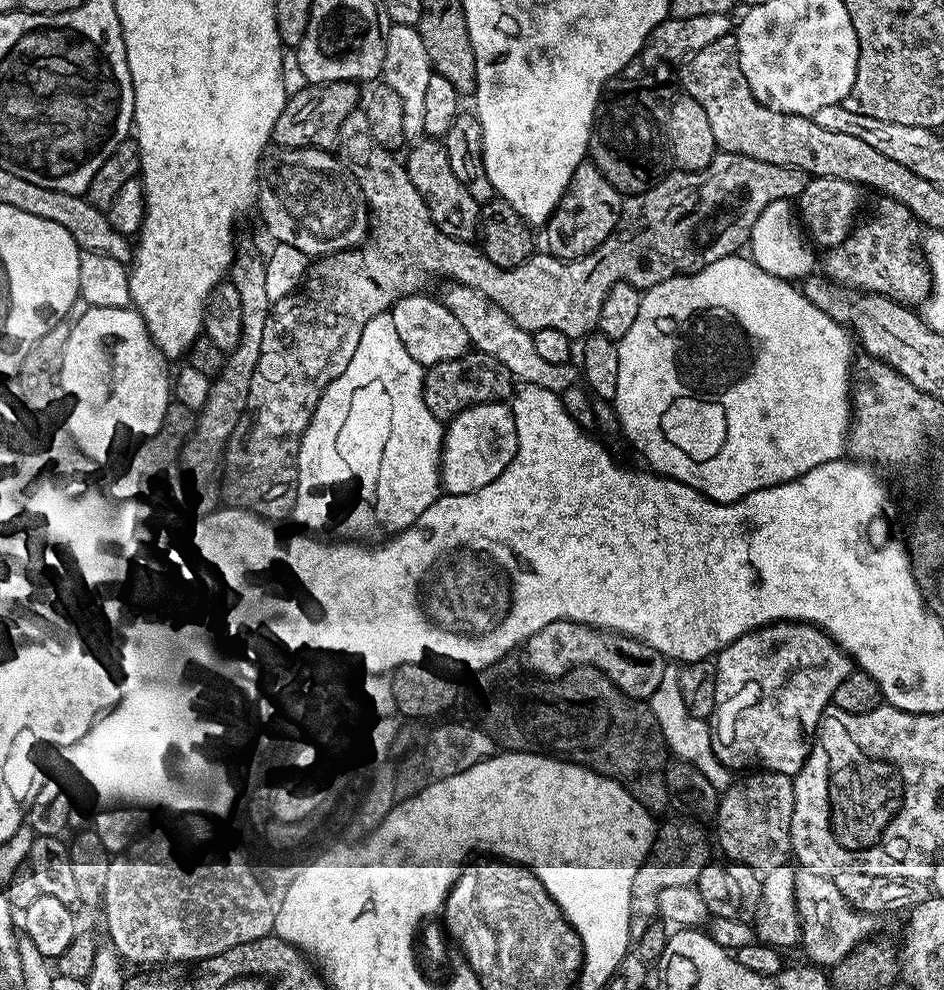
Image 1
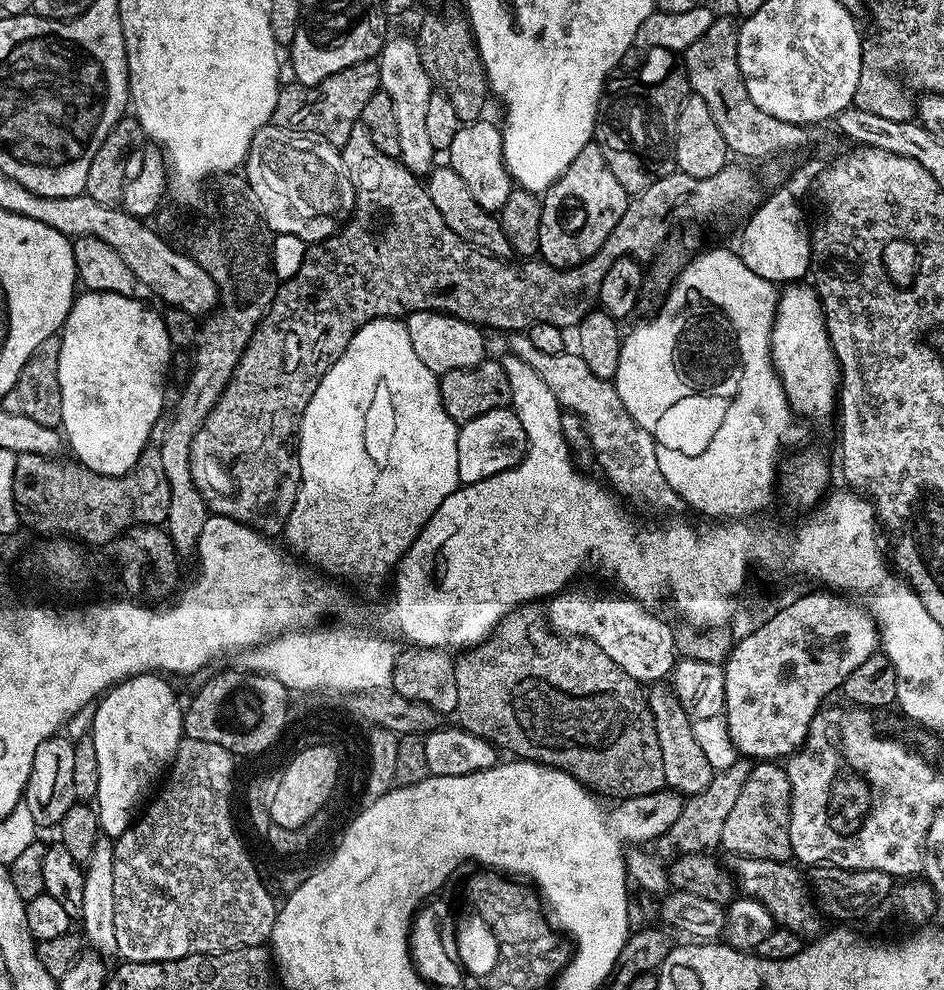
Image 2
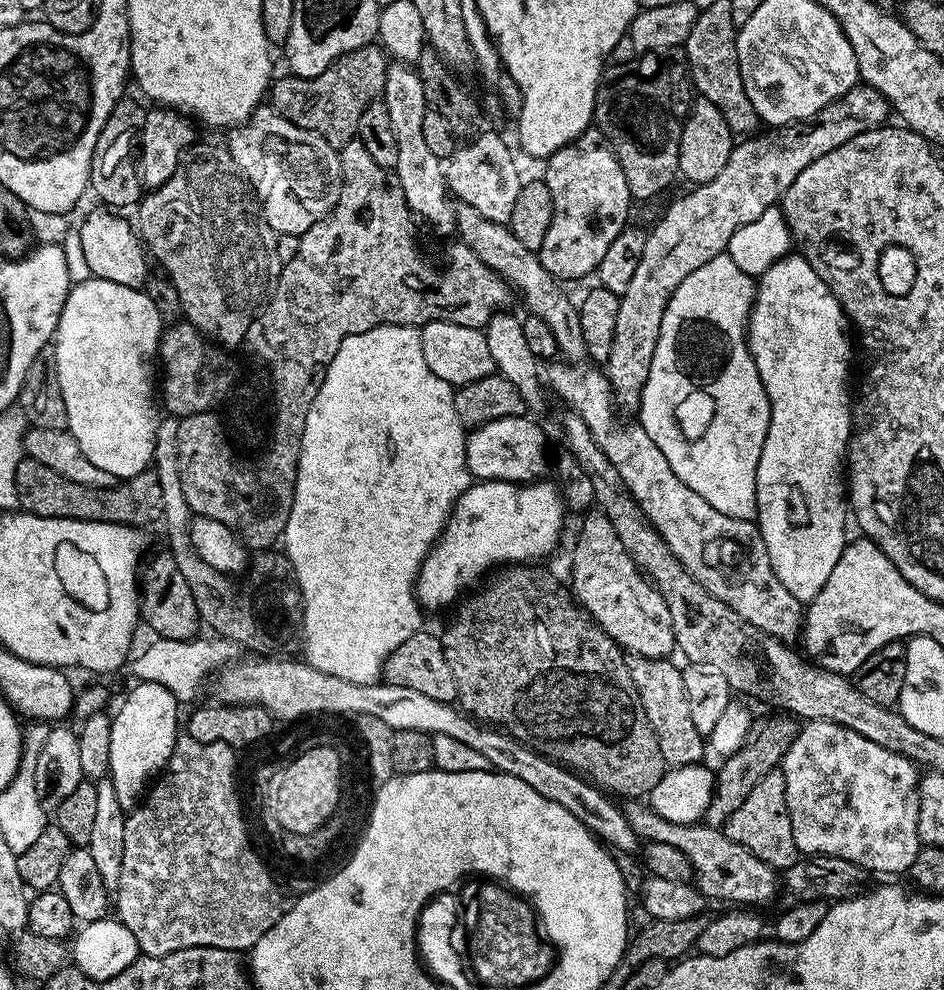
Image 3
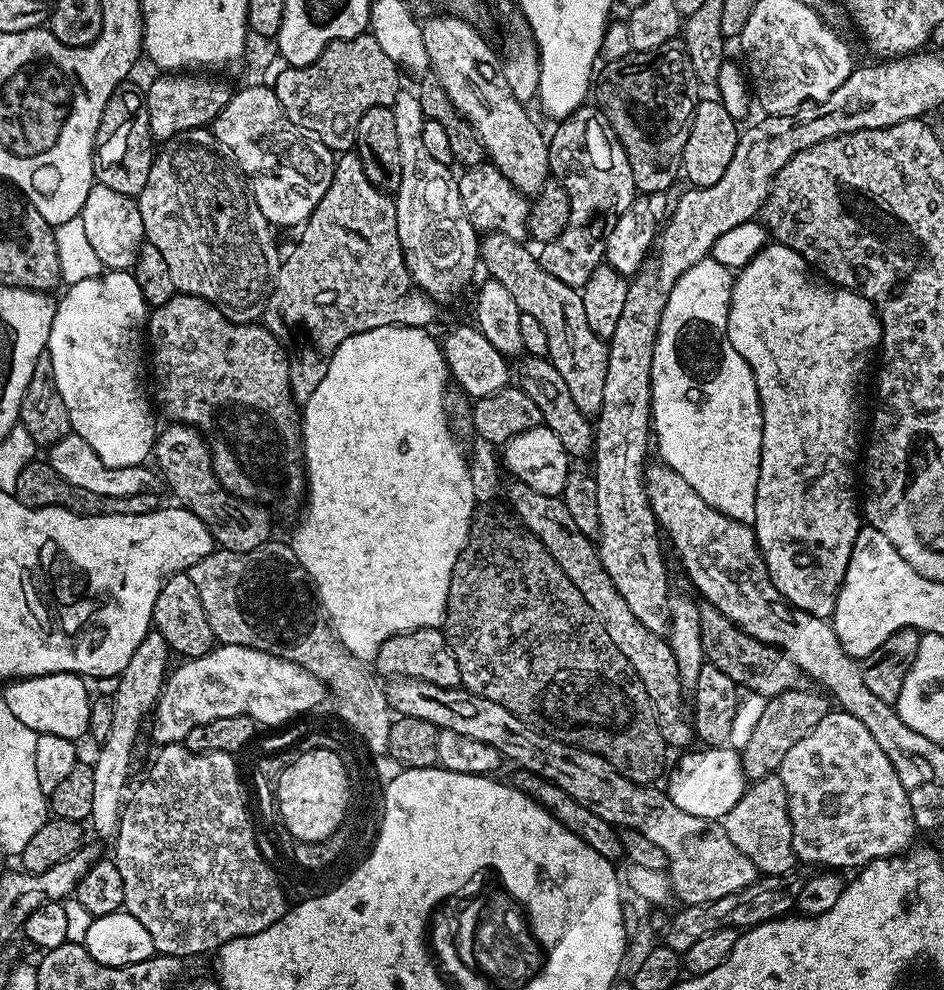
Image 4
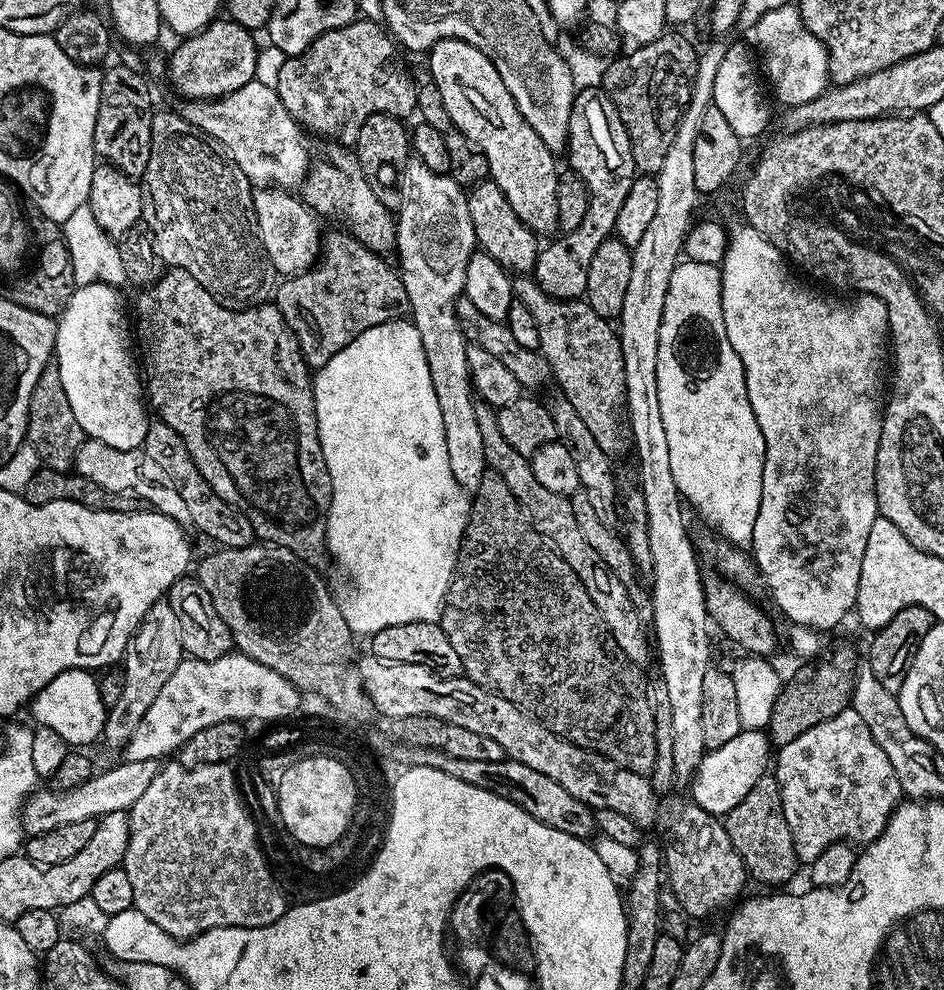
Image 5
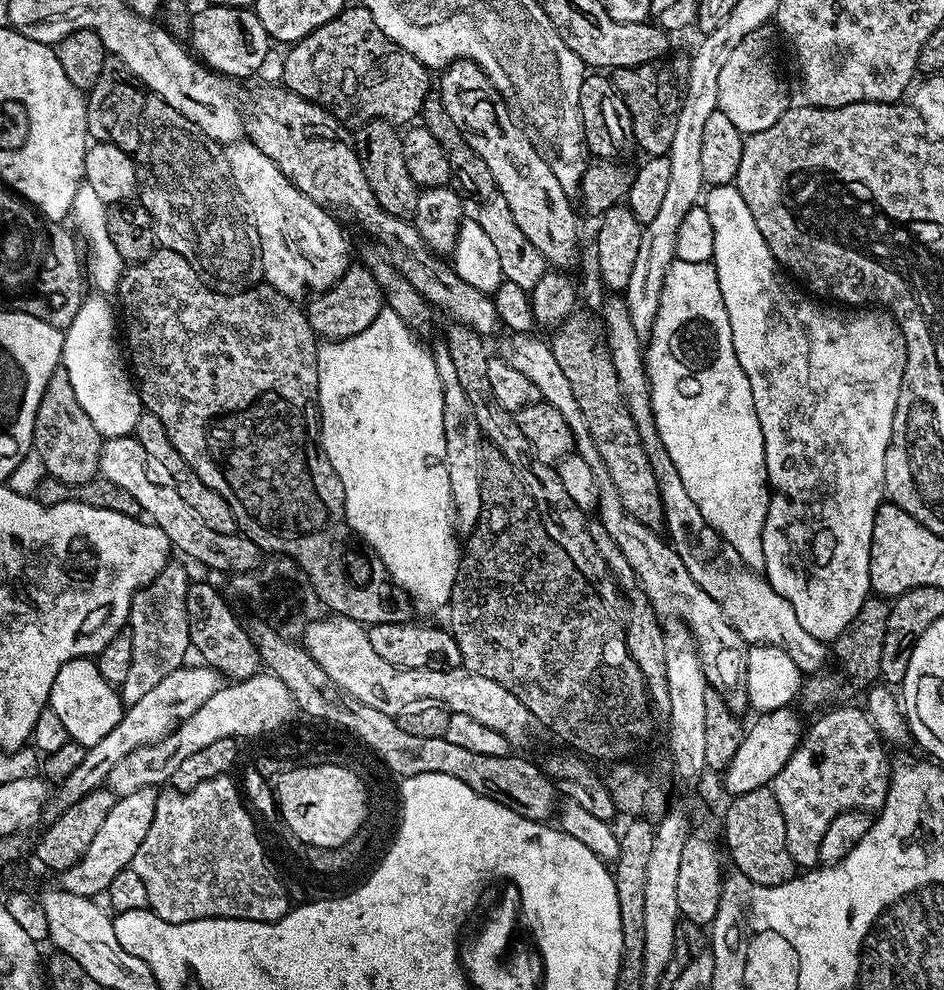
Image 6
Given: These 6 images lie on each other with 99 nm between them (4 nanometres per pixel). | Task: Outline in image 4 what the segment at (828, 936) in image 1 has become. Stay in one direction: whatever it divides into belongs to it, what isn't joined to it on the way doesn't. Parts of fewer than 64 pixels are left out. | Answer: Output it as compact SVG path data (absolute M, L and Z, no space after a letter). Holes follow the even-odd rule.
M409 676L389 679L383 690L393 713L426 718L426 722L435 728L454 730L458 734L466 734L466 738L478 738L478 742L494 746L505 761L513 760L517 769L557 784L570 794L570 798L594 810L598 818L606 818L606 822L620 828L633 828L638 830L638 834L646 834L646 838L666 854L672 894L677 901L680 899L681 905L714 902L714 898L734 894L734 890L742 890L758 879L754 862L750 862L750 858L746 858L746 854L726 838L723 823L694 818L694 814L678 810L667 791L660 789L659 792L659 787L636 784L618 774L606 758L529 728L522 718L510 714L506 706L498 706L498 702L490 702L490 698L482 698L463 686L443 688Z

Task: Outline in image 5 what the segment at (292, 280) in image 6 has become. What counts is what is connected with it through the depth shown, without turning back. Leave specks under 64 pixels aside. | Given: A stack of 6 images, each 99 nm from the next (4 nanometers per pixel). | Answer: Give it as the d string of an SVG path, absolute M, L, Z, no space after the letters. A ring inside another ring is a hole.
M279 186L260 188L253 193L253 204L255 206L255 216L260 240L263 242L264 252L267 254L268 261L272 263L273 269L277 273L284 272L285 277L295 276L302 272L307 272L320 259L322 251L322 231L316 223L317 217L311 208L304 203L303 199L296 200L291 191Z

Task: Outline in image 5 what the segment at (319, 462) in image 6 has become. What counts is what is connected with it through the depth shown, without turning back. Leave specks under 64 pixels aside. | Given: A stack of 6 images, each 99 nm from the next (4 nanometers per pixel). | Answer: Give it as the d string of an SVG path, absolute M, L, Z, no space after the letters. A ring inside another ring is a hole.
M168 268L141 292L144 293L136 300L136 312L134 308L134 332L138 337L139 347L141 344L145 354L148 355L142 360L142 372L146 377L146 400L151 411L155 415L156 412L160 415L157 416L159 423L170 426L170 430L174 430L174 434L178 434L178 438L186 442L186 450L190 450L190 458L194 458L194 466L198 466L198 474L206 478L206 482L214 490L214 494L218 494L218 498L231 504L246 517L253 533L263 543L277 544L293 552L299 560L307 560L313 566L319 565L319 560L325 559L326 556L324 535L332 487L328 482L328 471L320 453L320 439L316 434L316 407L312 397L313 377L298 346L296 335L292 333L290 326L276 309L275 303L261 302L251 308L239 310L227 308L219 304L197 280L190 278L190 274L186 274L186 270L181 268Z

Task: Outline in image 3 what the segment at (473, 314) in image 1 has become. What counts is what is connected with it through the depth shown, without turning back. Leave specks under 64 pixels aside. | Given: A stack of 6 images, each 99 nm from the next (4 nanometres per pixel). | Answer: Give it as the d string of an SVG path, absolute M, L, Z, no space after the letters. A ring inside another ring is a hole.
M552 362L546 368L546 384L568 403L567 407L590 426L594 442L610 458L618 478L640 503L649 522L658 530L660 537L682 562L682 566L714 598L726 602L734 614L738 614L750 626L762 630L785 642L797 639L802 628L802 604L778 582L766 542L759 527L752 520L730 518L721 514L699 494L694 494L666 462L666 454L654 446L654 438L646 434L639 422L623 428L616 417L618 405L612 394L607 375L592 362Z

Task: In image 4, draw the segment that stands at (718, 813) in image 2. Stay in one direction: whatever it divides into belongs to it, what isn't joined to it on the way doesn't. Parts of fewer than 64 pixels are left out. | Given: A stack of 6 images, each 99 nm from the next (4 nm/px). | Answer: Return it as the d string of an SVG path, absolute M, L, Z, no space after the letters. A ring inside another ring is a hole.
M797 686L777 696L767 697L766 710L762 710L754 735L740 752L744 775L749 781L773 775L779 769L782 758L786 758L786 750L792 749L797 742L802 742L802 738L806 738L806 734L810 734L810 730L814 730L814 726L818 726L822 718L826 718L830 711L829 697L823 691L812 688Z

